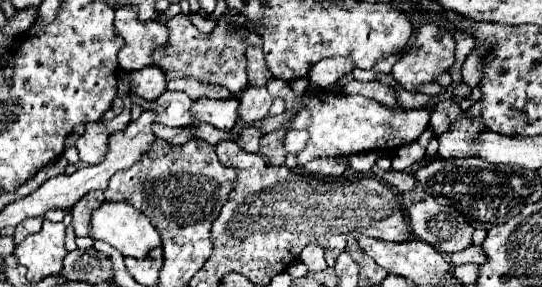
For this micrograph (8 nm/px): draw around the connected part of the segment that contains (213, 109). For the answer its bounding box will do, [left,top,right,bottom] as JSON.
[192,99,238,131]

